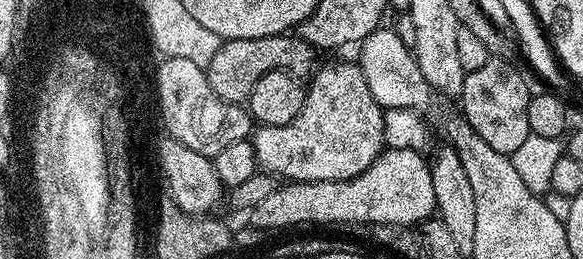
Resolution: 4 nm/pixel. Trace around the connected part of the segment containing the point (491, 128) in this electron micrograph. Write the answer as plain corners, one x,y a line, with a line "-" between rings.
491,59
476,71
467,73
460,102
462,101
461,116
474,128
476,135
492,147
492,151
513,155
530,137
528,127
528,103
532,96
532,89
526,86
526,81
510,66
506,59

